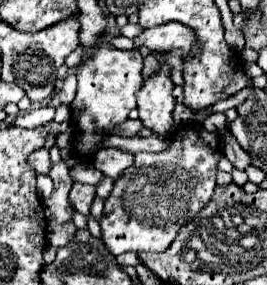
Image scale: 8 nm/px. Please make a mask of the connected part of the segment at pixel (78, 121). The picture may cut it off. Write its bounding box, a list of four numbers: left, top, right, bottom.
[72,42,144,156]

